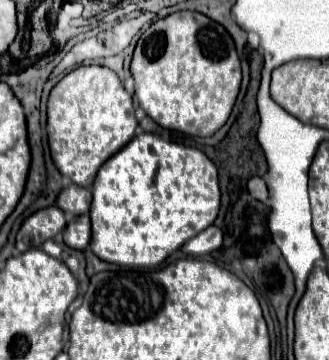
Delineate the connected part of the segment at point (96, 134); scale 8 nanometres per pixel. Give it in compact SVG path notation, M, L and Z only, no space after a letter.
M80 66L66 74L48 96L46 116L54 166L84 188L92 188L98 168L132 140L138 126L130 94L124 90L116 72L104 66Z

